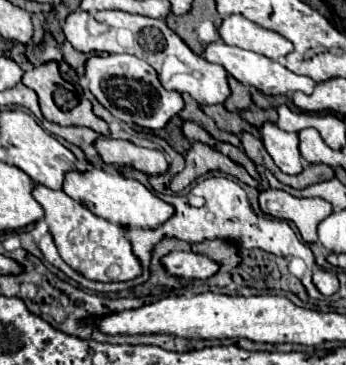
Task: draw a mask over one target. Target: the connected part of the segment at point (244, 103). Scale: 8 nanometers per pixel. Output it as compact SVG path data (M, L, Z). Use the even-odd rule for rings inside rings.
M229 76L229 88L231 88L231 94L229 98L225 100L225 108L231 110L231 112L239 112L239 110L247 110L251 106L251 94L249 90L237 82L233 76Z

